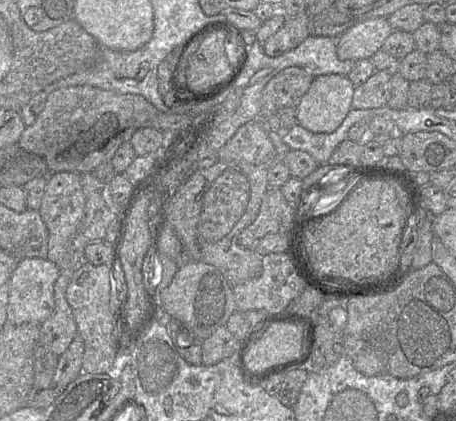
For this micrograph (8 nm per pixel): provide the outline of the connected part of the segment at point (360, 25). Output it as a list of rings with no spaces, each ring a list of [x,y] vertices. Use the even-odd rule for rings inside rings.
[[[386,17],[358,20],[337,38],[337,57],[353,62],[371,59],[393,30]]]

